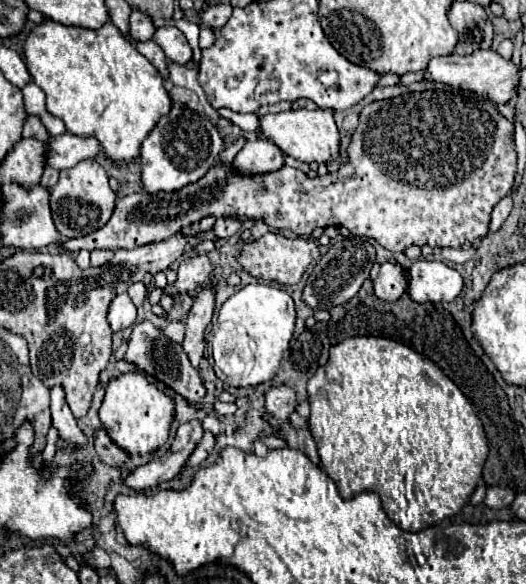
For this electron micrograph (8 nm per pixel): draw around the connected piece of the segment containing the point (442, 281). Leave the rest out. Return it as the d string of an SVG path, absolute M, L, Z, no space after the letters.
M417 259L407 269L407 277L409 297L417 303L453 301L463 289L463 279L459 271L445 265L443 261Z

